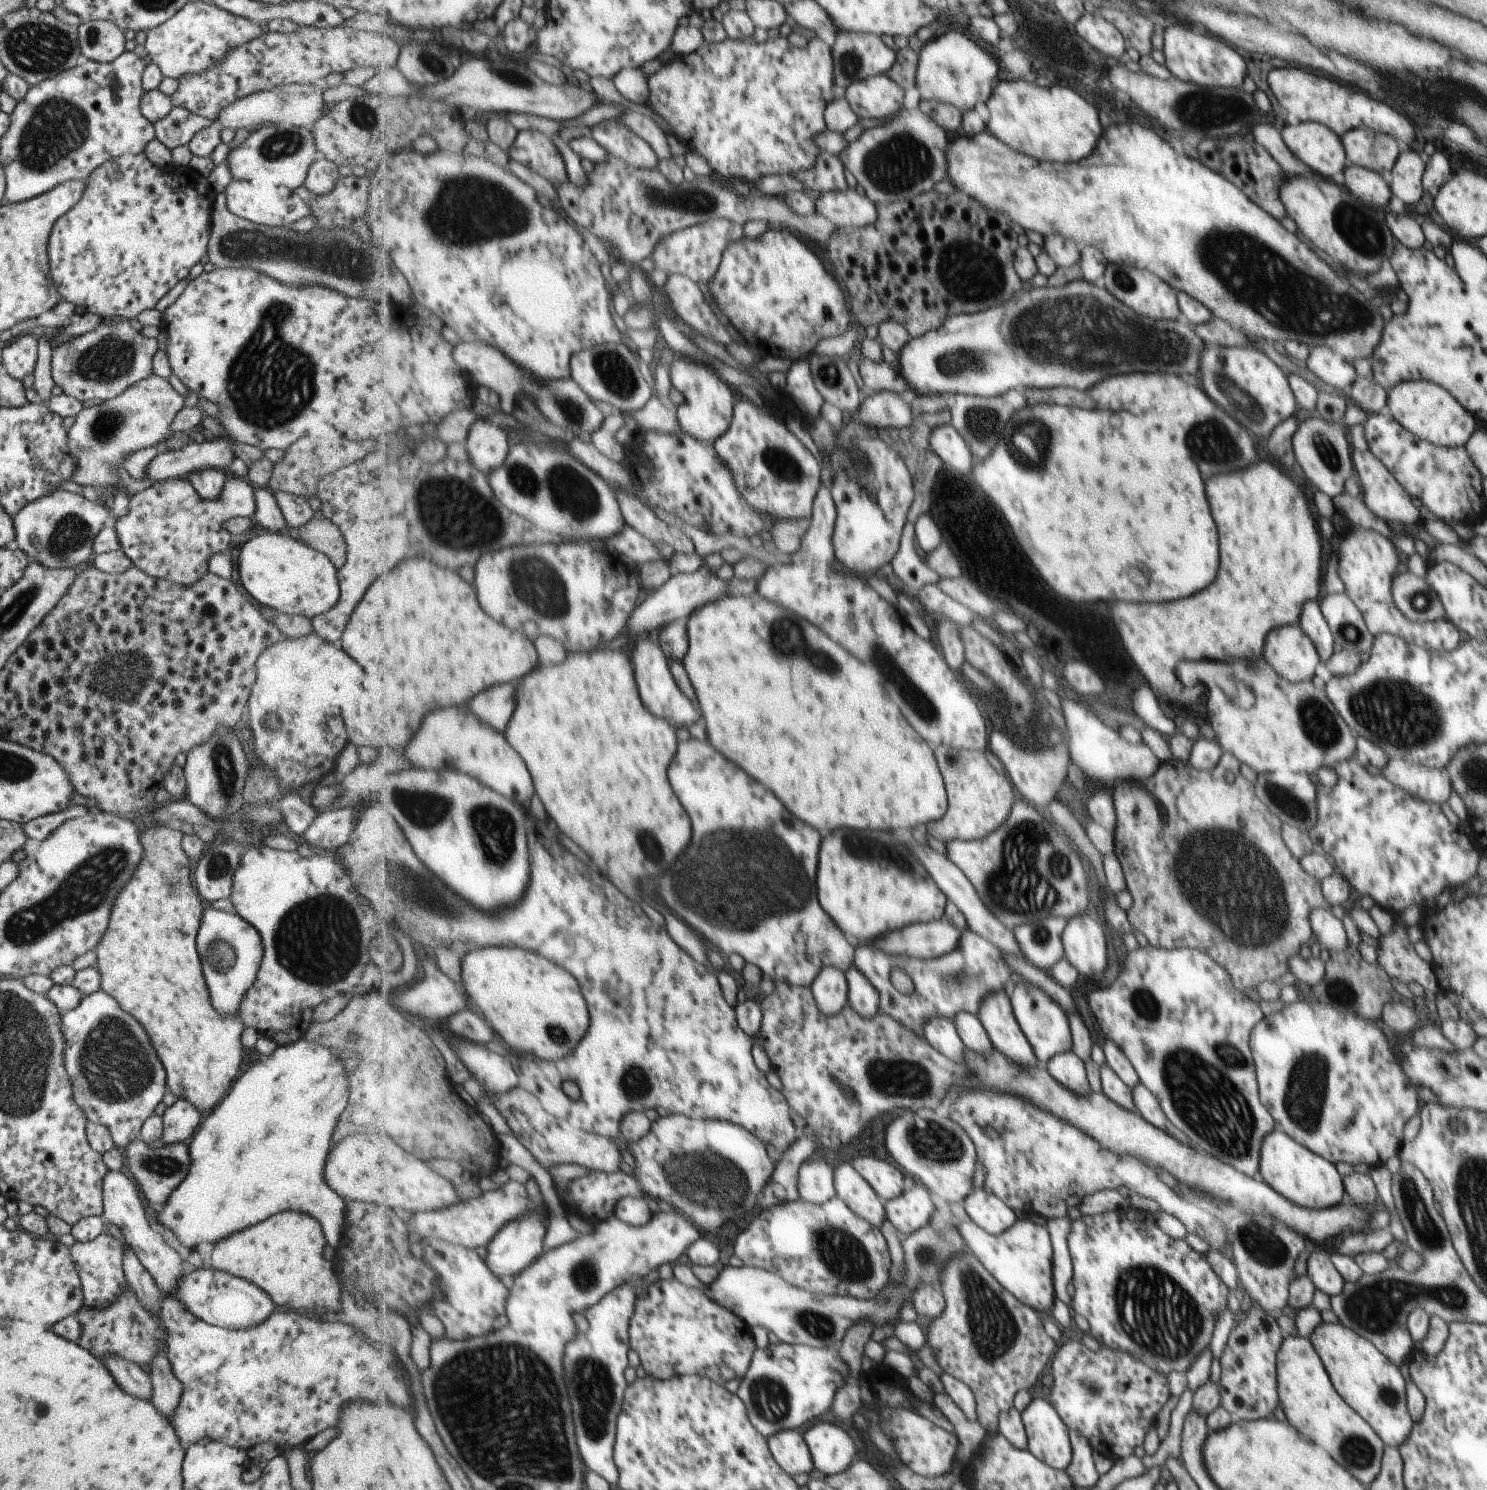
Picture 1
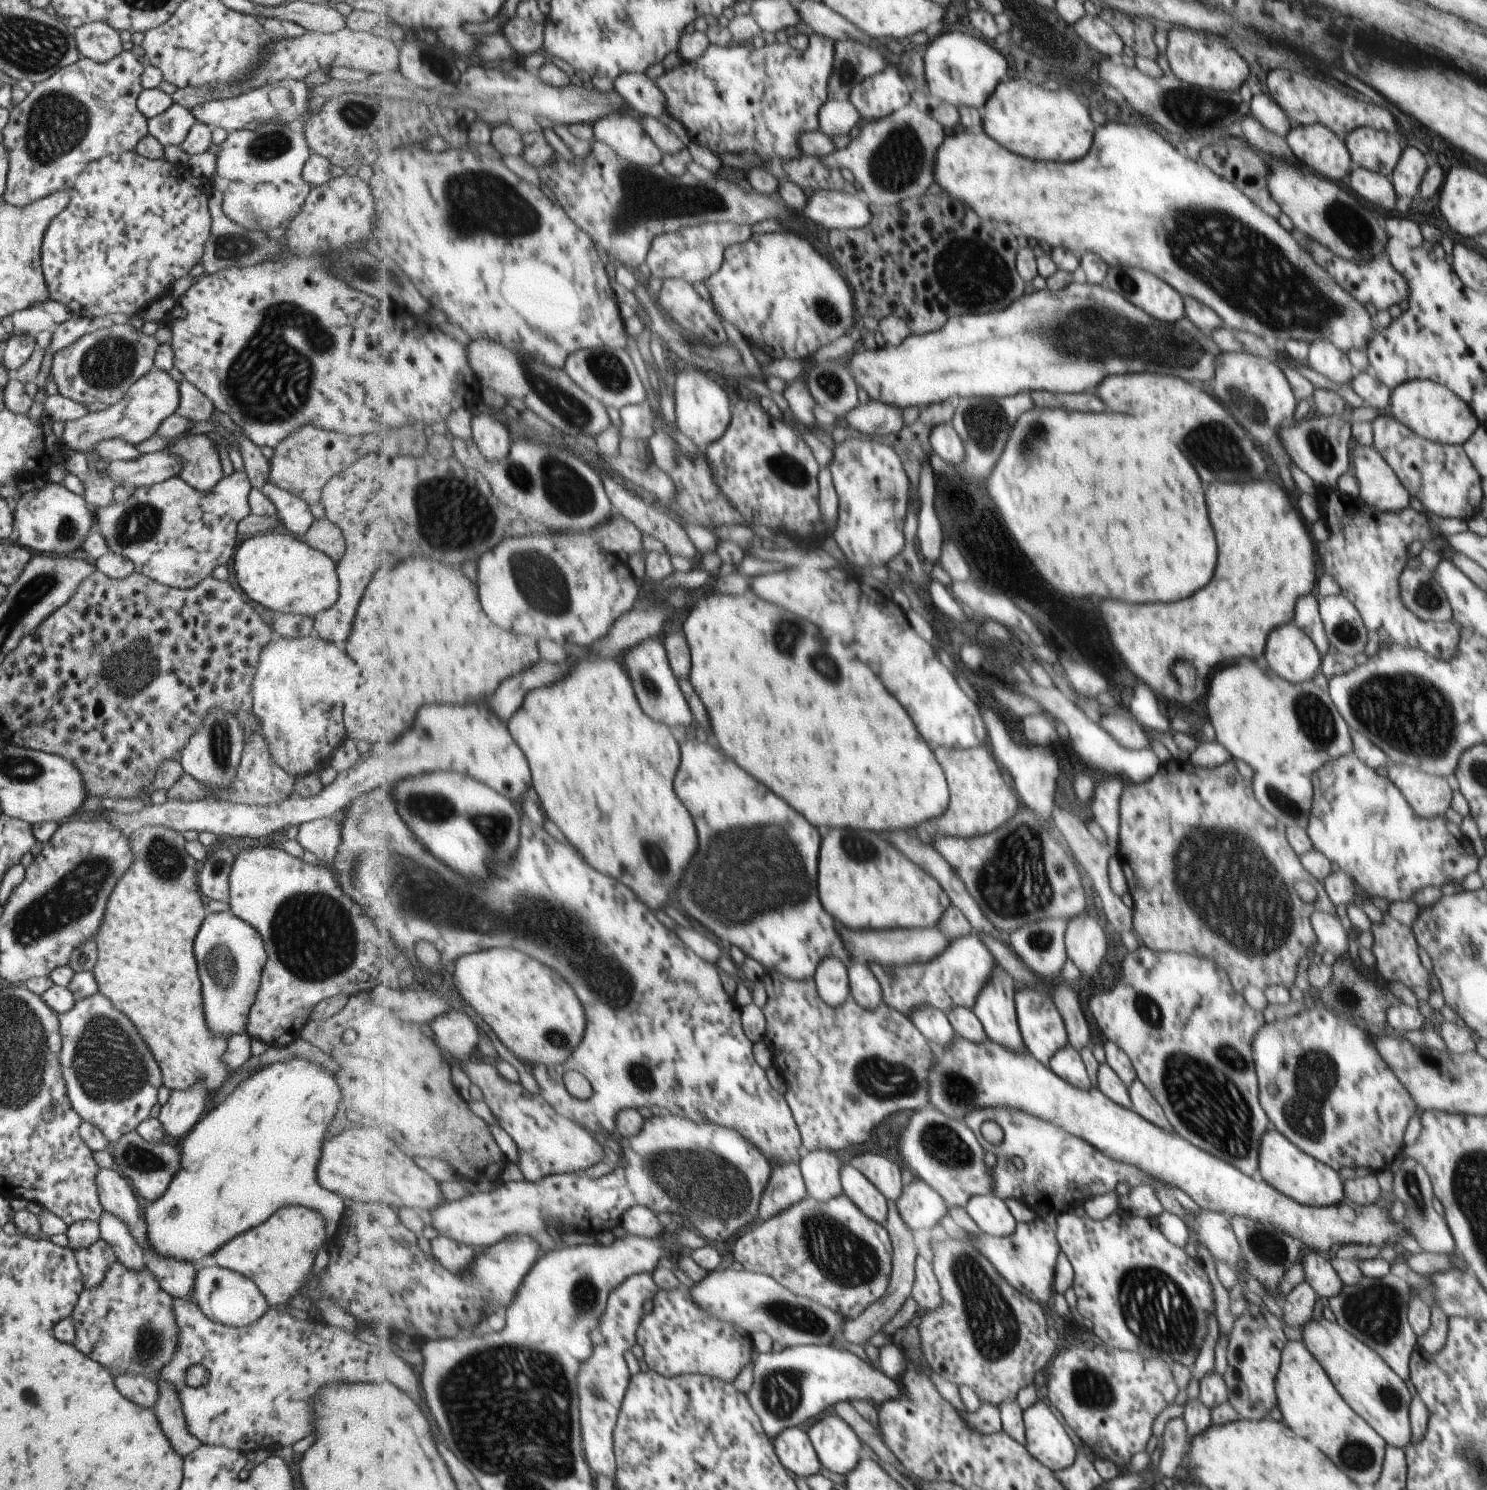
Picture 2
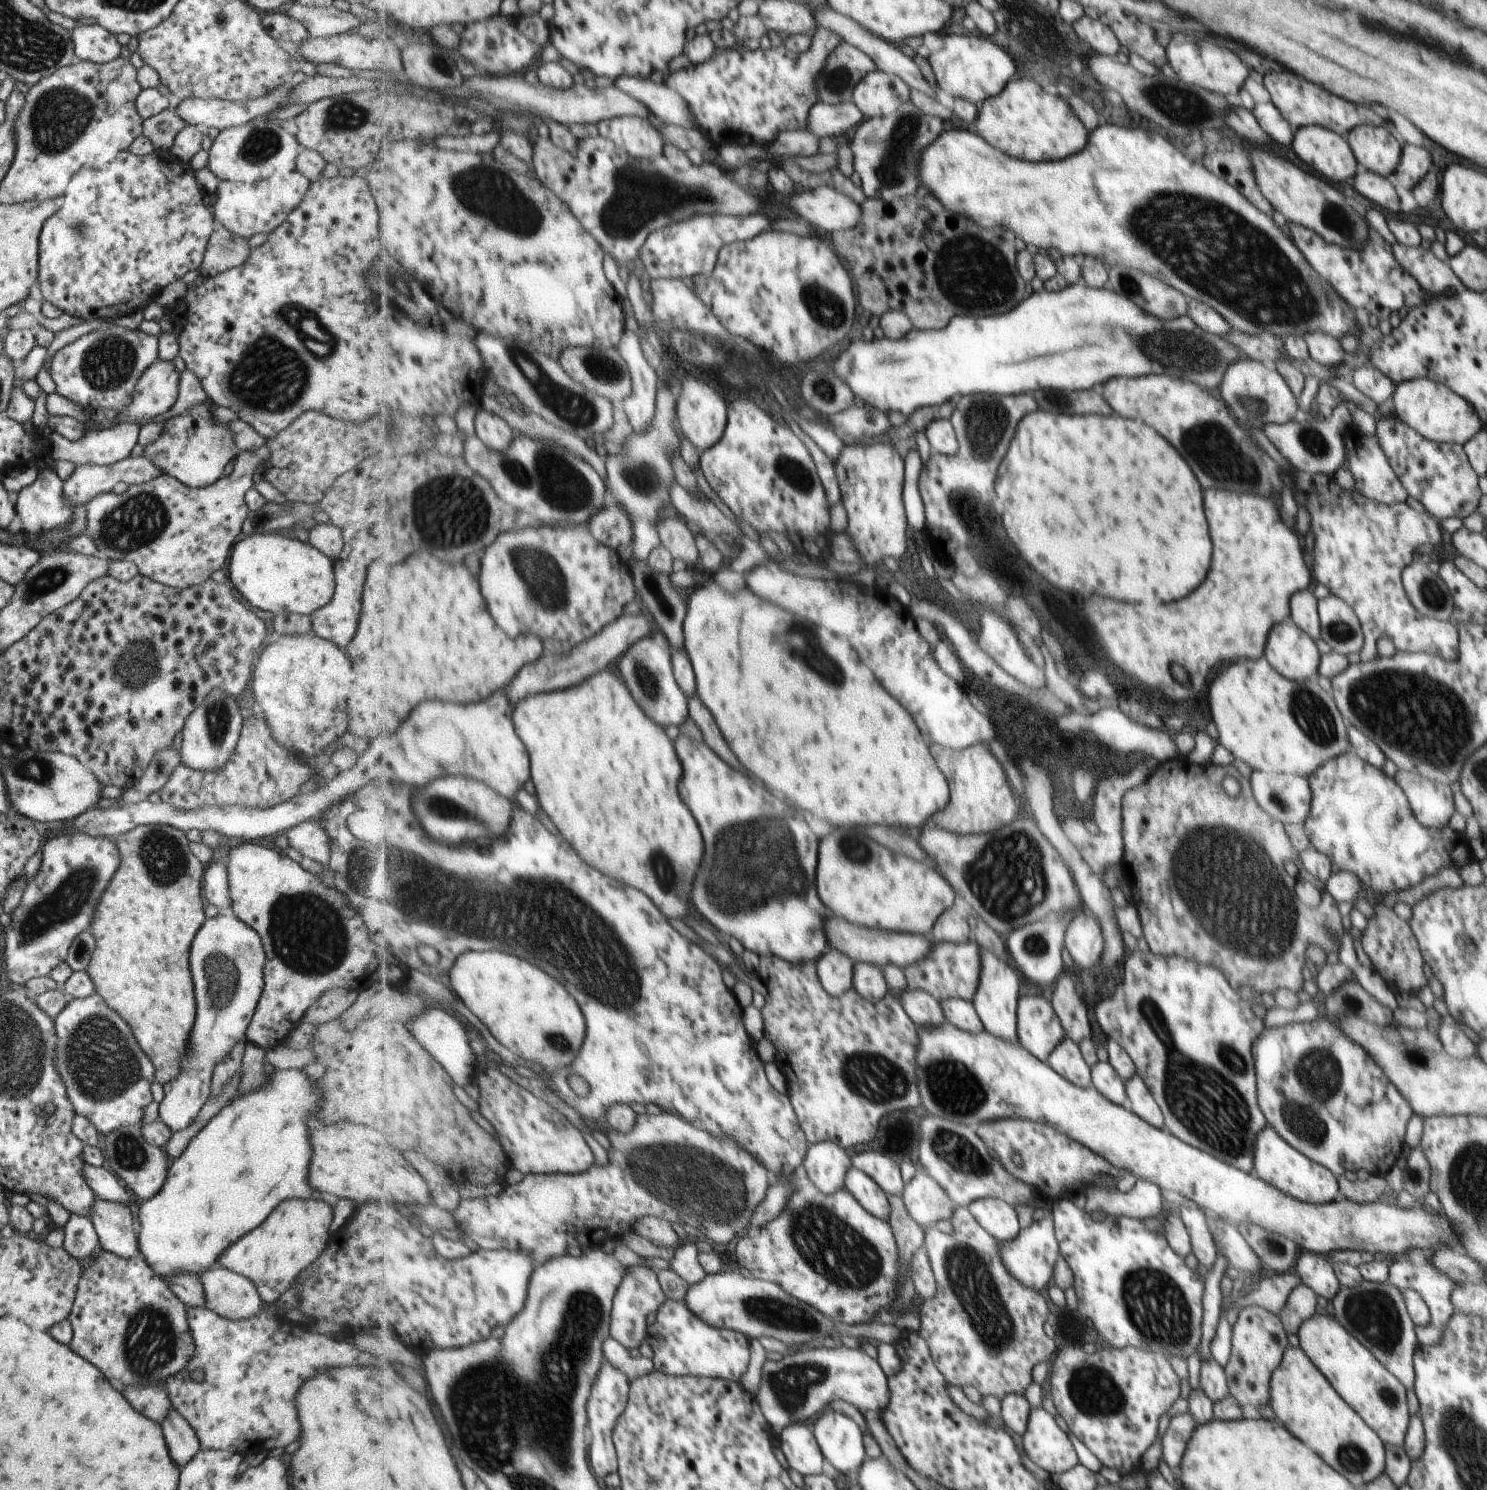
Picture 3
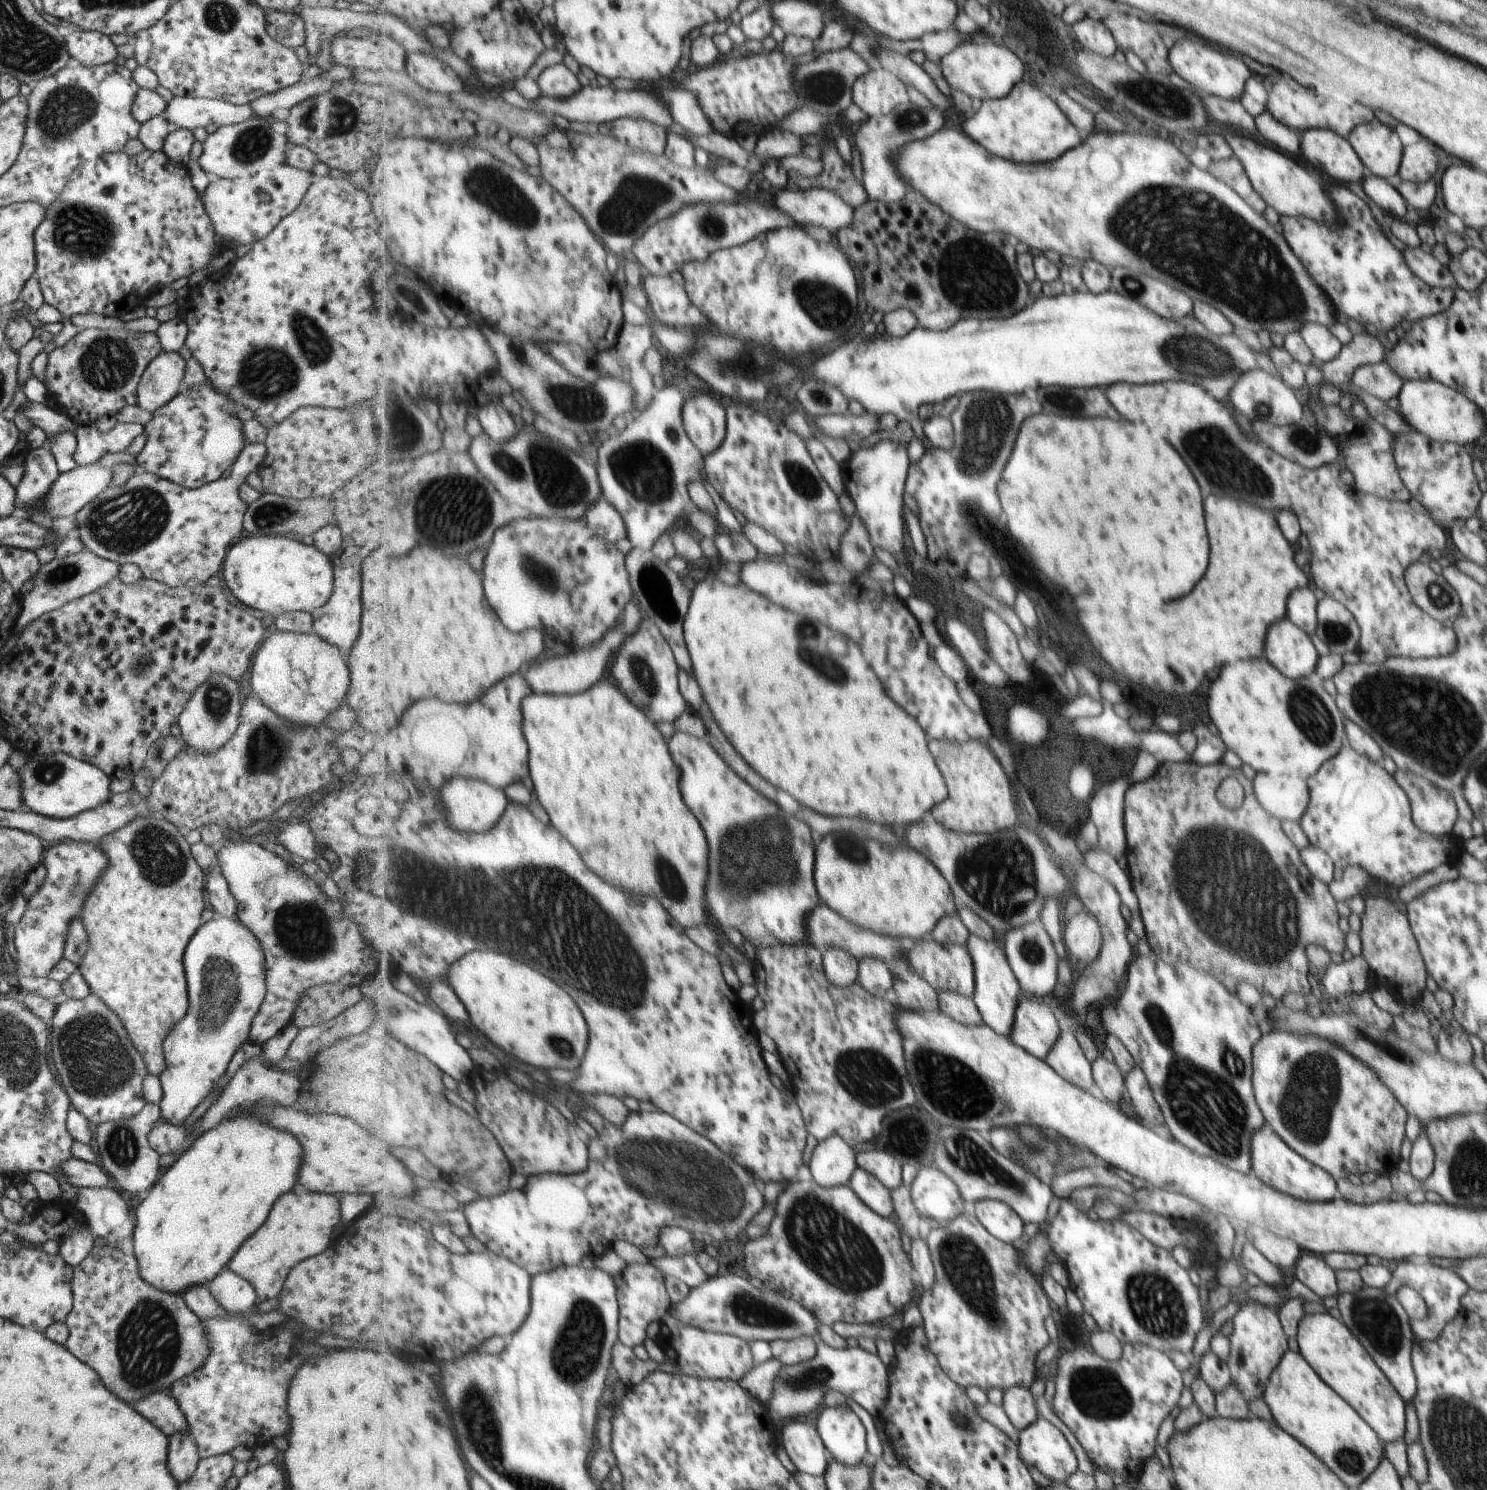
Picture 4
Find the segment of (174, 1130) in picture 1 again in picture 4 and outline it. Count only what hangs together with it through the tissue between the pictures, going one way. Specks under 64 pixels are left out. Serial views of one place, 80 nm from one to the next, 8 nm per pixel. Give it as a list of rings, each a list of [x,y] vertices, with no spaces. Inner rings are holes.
[[[215,915],[201,924],[183,952],[187,982],[187,1014],[163,1038],[165,1072],[159,1077],[163,1091],[160,1116],[176,1126],[209,1094],[221,1078],[233,1053],[248,1038],[251,1020],[263,1002],[264,955],[257,938],[235,918]]]

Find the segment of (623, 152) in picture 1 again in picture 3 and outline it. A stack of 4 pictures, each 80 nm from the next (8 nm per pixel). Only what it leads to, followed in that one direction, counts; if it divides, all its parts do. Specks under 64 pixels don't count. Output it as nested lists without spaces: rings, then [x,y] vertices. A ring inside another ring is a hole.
[[[625,116],[608,121],[601,122],[599,130],[603,138],[615,140],[615,147],[619,145],[627,154],[645,160],[657,160],[664,156],[663,136],[649,120]]]

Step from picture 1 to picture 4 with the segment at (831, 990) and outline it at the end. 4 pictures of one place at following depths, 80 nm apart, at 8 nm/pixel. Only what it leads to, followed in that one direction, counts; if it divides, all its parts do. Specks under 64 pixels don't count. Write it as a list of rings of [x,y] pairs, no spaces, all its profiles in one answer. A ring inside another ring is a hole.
[[[841,948],[823,949],[823,968],[831,984],[846,989],[858,982],[860,960]]]

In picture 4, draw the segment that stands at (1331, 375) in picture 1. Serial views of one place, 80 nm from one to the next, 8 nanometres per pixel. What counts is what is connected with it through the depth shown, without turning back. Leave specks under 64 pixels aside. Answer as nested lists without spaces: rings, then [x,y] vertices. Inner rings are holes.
[[[1306,322],[1297,334],[1303,339],[1303,342],[1309,347],[1313,361],[1324,363],[1331,361],[1341,352],[1342,346],[1335,338],[1335,335],[1329,332],[1326,326],[1316,322]]]

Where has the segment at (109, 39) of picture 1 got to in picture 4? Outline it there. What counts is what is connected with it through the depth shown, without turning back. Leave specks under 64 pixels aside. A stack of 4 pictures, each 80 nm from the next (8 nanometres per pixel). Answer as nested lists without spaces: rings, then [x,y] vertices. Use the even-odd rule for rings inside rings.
[[[62,31],[70,60],[82,66],[102,66],[117,56],[116,48],[106,35],[98,31]]]

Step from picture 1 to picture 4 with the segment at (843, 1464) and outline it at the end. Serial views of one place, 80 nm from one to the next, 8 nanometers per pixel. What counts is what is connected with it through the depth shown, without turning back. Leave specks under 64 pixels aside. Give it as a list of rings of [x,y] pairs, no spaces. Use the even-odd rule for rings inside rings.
[[[848,1406],[826,1407],[815,1422],[819,1435],[823,1438],[828,1454],[833,1460],[845,1464],[845,1466],[859,1466],[859,1464],[868,1460],[867,1452],[867,1430],[861,1422],[861,1418],[855,1416],[855,1410]]]

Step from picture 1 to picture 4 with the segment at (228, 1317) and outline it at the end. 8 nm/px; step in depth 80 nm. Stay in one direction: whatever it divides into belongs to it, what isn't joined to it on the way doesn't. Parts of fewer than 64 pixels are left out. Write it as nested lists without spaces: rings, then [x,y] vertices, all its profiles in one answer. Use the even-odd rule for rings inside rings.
[[[223,1267],[209,1282],[205,1282],[211,1298],[227,1312],[252,1312],[258,1299],[247,1280]]]

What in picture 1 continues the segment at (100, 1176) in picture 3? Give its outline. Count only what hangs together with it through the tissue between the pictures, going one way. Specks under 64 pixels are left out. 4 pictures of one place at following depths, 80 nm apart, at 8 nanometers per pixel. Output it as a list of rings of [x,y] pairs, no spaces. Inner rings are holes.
[[[107,1171],[102,1178],[102,1213],[99,1215],[103,1223],[115,1225],[124,1236],[125,1242],[132,1248],[138,1261],[147,1270],[153,1279],[155,1286],[166,1295],[173,1293],[178,1285],[179,1279],[187,1273],[189,1267],[186,1261],[163,1240],[161,1232],[155,1232],[147,1224],[145,1208],[137,1196],[135,1184],[120,1171]]]

